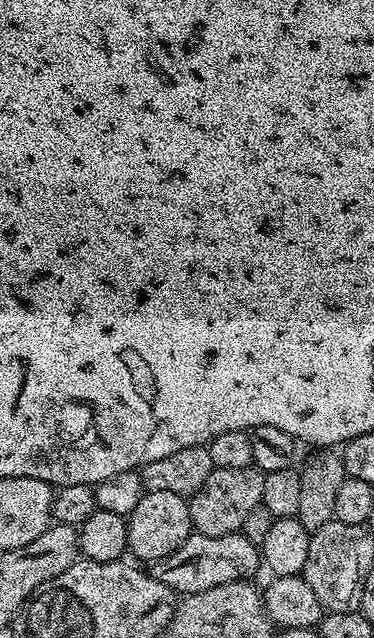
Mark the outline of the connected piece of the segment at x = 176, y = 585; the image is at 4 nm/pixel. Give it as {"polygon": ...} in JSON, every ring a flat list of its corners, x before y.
{"polygon":[[242,531,230,533,229,535,221,535,220,537,192,532,191,536,185,539,185,543,181,543,181,547,177,547,177,551,173,551,165,559,150,562,149,565,151,577,161,583,165,583,165,587,169,587,177,595,209,591,209,587,220,585,221,583,246,581,254,578,253,575,258,569,261,569,260,546,254,545]]}

